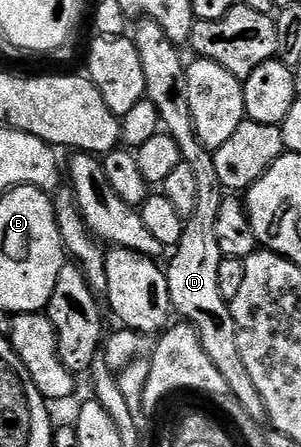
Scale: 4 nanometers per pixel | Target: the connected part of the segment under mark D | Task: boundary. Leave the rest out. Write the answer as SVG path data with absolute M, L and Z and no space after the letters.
M143 17L136 23L139 24L135 27L133 38L137 45L137 53L141 56L141 66L145 73L146 98L153 101L153 105L156 106L159 114L162 130L171 135L173 141L177 141L177 149L181 149L183 162L189 165L189 169L193 169L197 180L197 205L193 205L193 213L186 216L181 241L170 252L171 264L166 264L165 267L171 306L174 314L180 320L190 323L201 337L202 347L209 353L210 360L213 361L218 372L221 373L221 377L224 377L226 384L229 385L230 396L234 399L234 402L241 404L249 417L253 418L253 421L263 425L267 423L267 410L257 387L250 380L249 373L246 372L244 361L241 360L240 350L237 348L236 321L233 319L229 304L221 297L221 288L217 285L217 268L224 259L221 253L221 245L217 241L217 213L221 209L221 201L225 198L225 192L221 181L217 177L217 168L213 165L215 157L212 148L205 146L197 137L197 129L193 125L193 113L189 113L187 63L185 58L183 59L182 53L179 52L182 50L172 41L169 33L165 33L165 29L161 29L161 25L157 25L157 21Z

